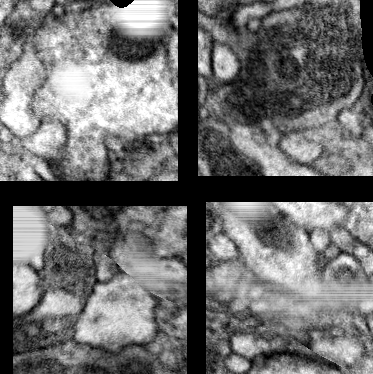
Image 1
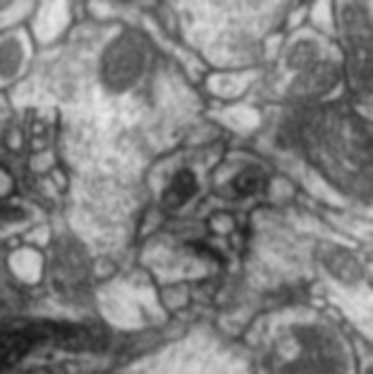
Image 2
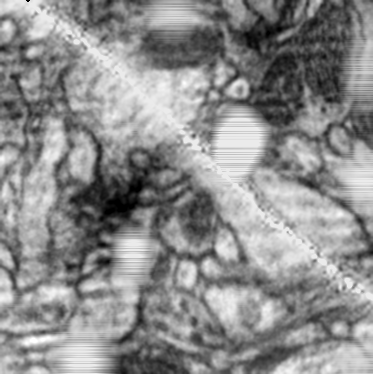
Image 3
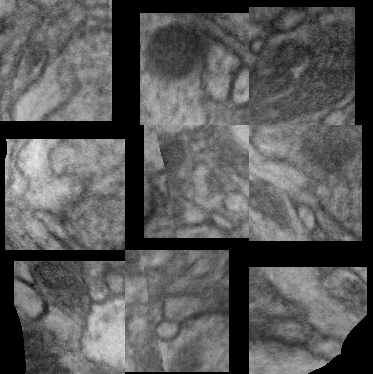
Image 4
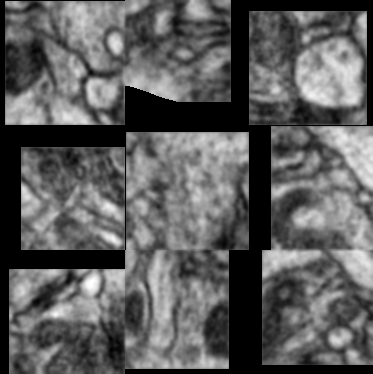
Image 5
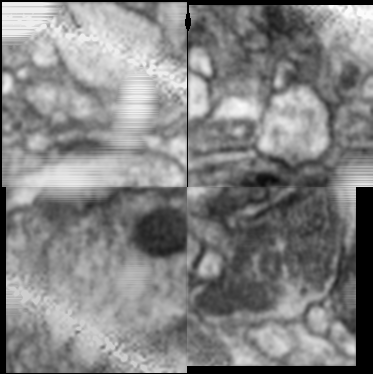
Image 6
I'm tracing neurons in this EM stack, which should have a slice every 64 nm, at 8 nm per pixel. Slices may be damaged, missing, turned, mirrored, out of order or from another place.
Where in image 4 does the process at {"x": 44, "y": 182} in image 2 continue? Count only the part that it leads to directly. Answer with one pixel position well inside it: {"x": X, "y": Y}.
{"x": 36, "y": 230}

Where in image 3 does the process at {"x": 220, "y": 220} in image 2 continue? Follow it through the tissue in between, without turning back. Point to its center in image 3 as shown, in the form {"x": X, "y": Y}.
{"x": 224, "y": 246}

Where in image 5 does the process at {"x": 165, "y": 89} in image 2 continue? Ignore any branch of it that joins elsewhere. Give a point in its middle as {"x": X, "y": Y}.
{"x": 362, "y": 264}

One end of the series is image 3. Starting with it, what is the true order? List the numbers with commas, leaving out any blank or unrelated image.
3, 6, 1, 4, 5, 2

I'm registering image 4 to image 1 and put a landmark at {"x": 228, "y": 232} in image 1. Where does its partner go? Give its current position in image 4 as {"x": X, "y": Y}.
{"x": 238, "y": 192}

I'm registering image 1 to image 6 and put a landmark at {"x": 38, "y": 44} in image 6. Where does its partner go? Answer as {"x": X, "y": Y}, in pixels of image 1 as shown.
{"x": 218, "y": 240}

